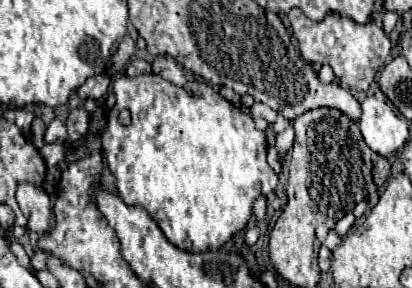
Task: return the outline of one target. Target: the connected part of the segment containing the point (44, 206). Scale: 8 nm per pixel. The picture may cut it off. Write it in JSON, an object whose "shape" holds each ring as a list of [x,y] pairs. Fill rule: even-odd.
{"shape":[[[20,182],[16,188],[16,200],[20,210],[28,218],[28,228],[36,230],[38,234],[44,234],[50,228],[50,200],[42,186]]]}

